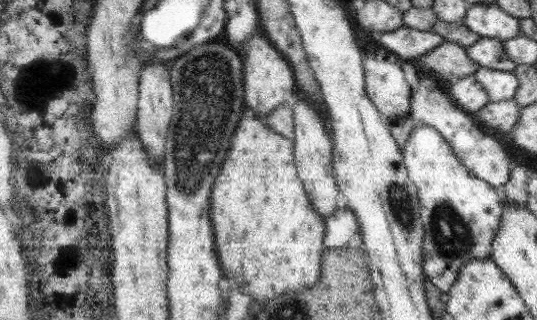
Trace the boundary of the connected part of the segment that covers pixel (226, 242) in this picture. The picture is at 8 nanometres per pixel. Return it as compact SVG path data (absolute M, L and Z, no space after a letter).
M246 114L240 118L224 162L210 198L210 219L223 276L235 278L243 286L239 290L253 300L271 300L287 290L299 292L313 286L320 277L321 254L326 248L325 218L312 207L297 174L294 141L271 130L263 119Z

